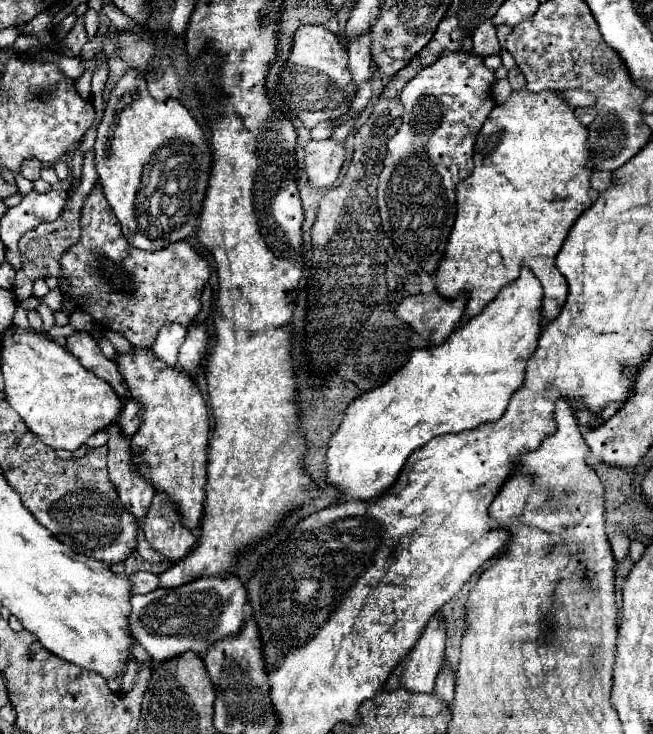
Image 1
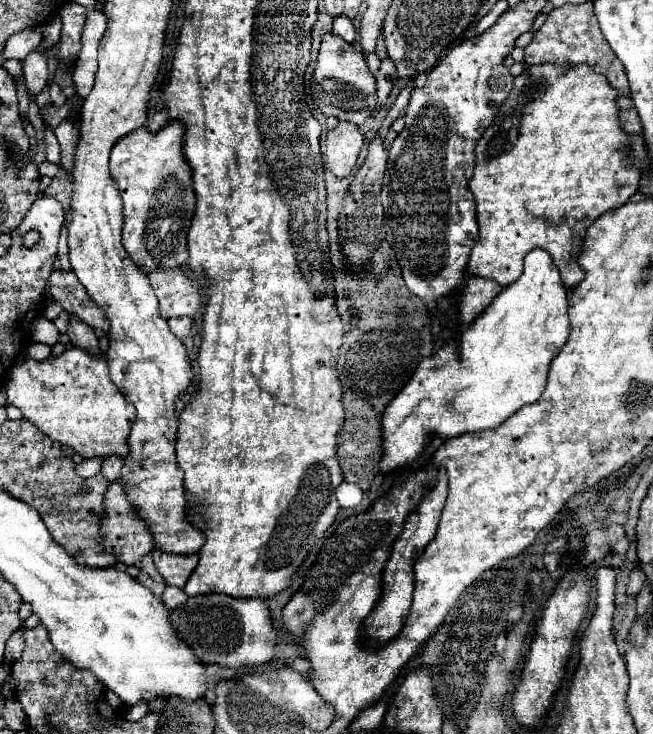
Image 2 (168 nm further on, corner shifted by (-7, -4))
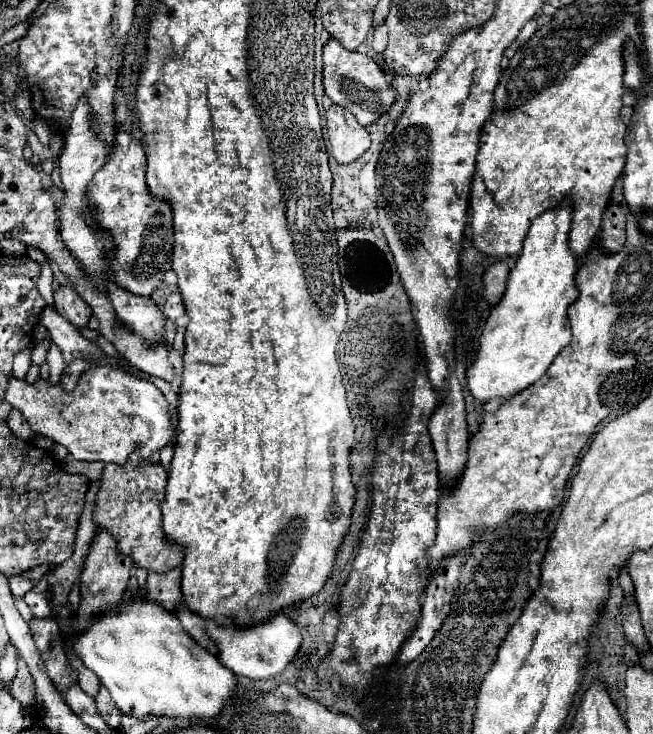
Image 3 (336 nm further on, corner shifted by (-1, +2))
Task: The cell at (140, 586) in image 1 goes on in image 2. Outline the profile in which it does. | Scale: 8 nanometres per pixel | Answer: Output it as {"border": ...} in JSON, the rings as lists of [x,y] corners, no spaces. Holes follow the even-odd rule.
{"border":[[[171,586],[165,588],[163,602],[165,602],[165,606],[167,606],[169,610],[177,610],[181,604],[185,604],[185,600],[187,600],[187,594],[185,594],[183,590],[179,590],[179,588],[171,588]]]}

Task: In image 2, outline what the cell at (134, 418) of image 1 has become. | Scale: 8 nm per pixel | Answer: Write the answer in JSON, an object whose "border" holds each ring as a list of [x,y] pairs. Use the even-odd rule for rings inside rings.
{"border":[[[105,458],[103,460],[103,468],[101,468],[101,474],[105,476],[105,480],[111,484],[115,480],[119,480],[119,472],[121,472],[121,466],[123,466],[123,460],[121,458]]]}

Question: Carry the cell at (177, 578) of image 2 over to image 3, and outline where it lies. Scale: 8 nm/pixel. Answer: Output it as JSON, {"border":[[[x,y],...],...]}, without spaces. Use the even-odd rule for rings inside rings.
{"border":[[[181,566],[167,570],[165,574],[153,574],[149,572],[147,578],[147,598],[157,600],[163,608],[175,610],[181,598]]]}

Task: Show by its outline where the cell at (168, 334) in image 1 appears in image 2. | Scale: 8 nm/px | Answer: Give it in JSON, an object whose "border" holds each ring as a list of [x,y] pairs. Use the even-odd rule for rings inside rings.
{"border":[[[179,316],[179,318],[171,318],[169,320],[169,326],[171,326],[171,332],[177,336],[177,338],[187,338],[189,336],[189,330],[191,330],[191,318],[189,316]]]}

